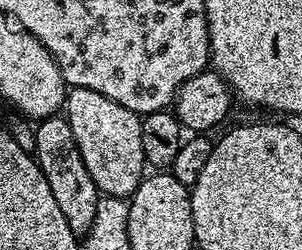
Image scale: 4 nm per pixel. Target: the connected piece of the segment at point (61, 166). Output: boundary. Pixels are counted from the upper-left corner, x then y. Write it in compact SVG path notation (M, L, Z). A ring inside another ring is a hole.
M56 114L38 121L35 127L35 148L33 155L39 163L41 174L45 174L45 182L49 182L49 190L53 190L53 198L57 198L57 207L65 214L65 222L69 222L69 230L76 234L89 231L96 217L98 200L101 197L99 187L93 182L85 162L81 158L81 150L77 150L77 142L73 138L73 130L69 126L66 115Z

